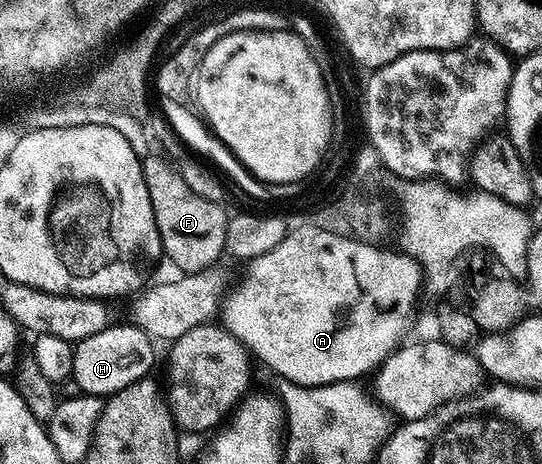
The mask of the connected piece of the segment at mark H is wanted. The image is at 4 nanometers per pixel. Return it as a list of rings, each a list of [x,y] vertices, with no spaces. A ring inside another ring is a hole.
[[[107,325],[99,333],[91,333],[73,348],[73,374],[71,378],[79,383],[87,395],[108,397],[127,389],[135,381],[146,378],[153,367],[154,340],[143,329],[126,325],[113,327]]]

